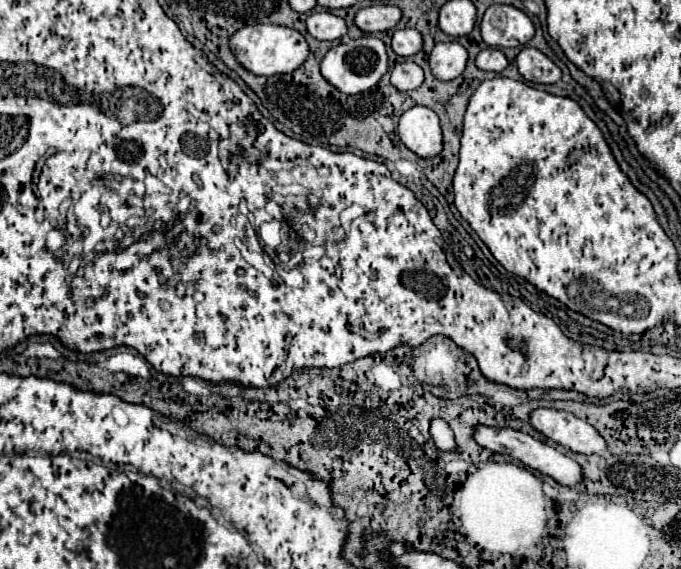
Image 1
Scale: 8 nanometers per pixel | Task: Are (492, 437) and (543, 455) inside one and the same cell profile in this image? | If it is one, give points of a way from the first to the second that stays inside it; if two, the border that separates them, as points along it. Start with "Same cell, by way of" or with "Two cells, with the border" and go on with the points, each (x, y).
Same cell, by way of (517, 445)

